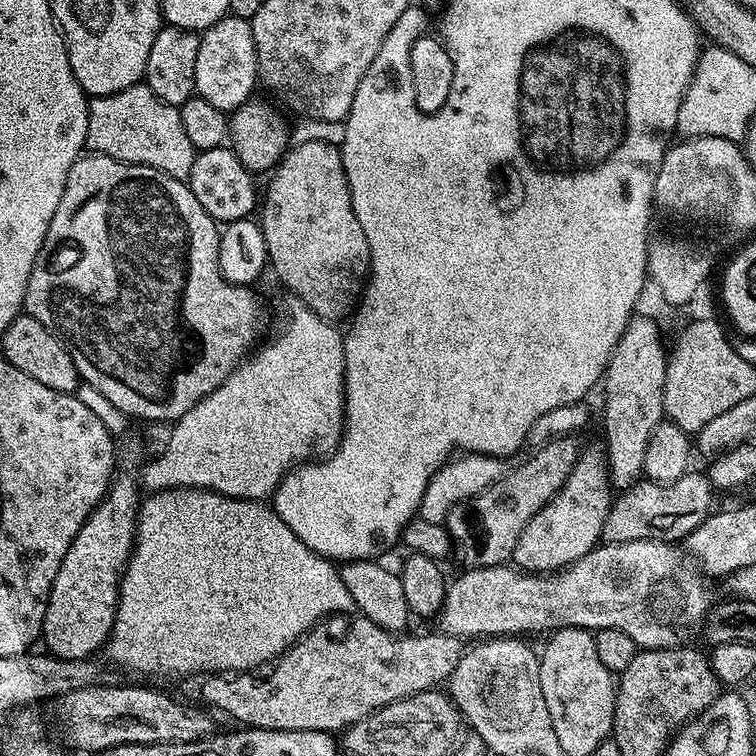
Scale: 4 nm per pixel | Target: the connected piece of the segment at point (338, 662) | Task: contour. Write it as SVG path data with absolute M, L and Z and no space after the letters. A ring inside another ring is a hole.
M333 614L327 620L320 621L311 628L305 636L300 637L287 652L283 652L280 657L267 669L265 676L256 676L255 671L238 672L235 674L208 674L199 681L200 696L209 704L209 709L217 708L220 712L225 712L228 716L233 716L237 720L237 725L247 726L249 728L269 728L270 730L318 730L319 732L339 733L341 730L349 728L351 724L356 724L362 718L382 710L390 702L398 702L407 696L413 696L419 692L431 692L437 686L443 685L452 677L454 666L464 657L466 644L461 637L447 636L446 633L439 630L428 632L425 636L408 636L409 634L397 634L386 631L382 626L367 619L363 615L357 615L357 620L348 621L349 617L344 614Z

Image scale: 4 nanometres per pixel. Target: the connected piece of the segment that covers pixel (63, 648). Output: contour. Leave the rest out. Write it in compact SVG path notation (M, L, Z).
M117 475L108 485L108 493L99 506L84 519L82 530L78 530L70 550L66 550L66 558L62 558L62 566L58 566L58 578L54 578L54 586L50 590L42 633L42 644L48 647L45 649L59 660L87 660L95 657L95 652L107 645L120 597L120 577L128 565L128 559L132 557L136 542L136 518L140 515L141 499L142 488L137 477Z

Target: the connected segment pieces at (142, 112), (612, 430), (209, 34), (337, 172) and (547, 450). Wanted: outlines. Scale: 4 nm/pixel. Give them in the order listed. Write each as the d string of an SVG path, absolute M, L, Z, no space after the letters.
M144 82L130 86L126 90L118 90L114 94L93 96L89 99L86 148L89 153L109 156L121 160L123 164L141 164L154 170L162 170L162 174L170 174L174 179L182 181L187 181L190 166L194 166L194 158L198 151L182 127L179 107L163 101Z
M633 315L622 338L612 347L602 377L604 388L604 444L608 476L613 489L627 490L641 479L650 434L665 419L666 344L660 341L660 328L648 316Z
M223 16L214 26L204 29L200 36L198 56L194 67L195 95L206 98L210 106L218 106L225 114L231 114L237 108L241 108L246 101L253 99L255 88L258 88L256 75L256 47L254 46L254 34L252 25L240 16Z
M326 142L296 144L284 153L284 159L276 165L270 179L268 189L262 192L258 223L266 238L271 271L272 268L276 271L277 278L292 291L289 293L295 299L301 300L323 320L347 321L360 302L372 266L372 255L370 242L366 242L366 230L362 230L358 214L354 214L354 202L350 198L339 147Z
M575 435L557 436L546 444L539 445L536 453L525 464L516 469L505 471L504 477L496 484L491 484L477 496L471 496L463 504L455 504L448 511L446 527L452 535L452 547L455 559L464 563L465 569L489 568L499 564L508 564L512 551L522 538L522 530L530 526L530 520L562 490L570 472L578 462L582 444Z

